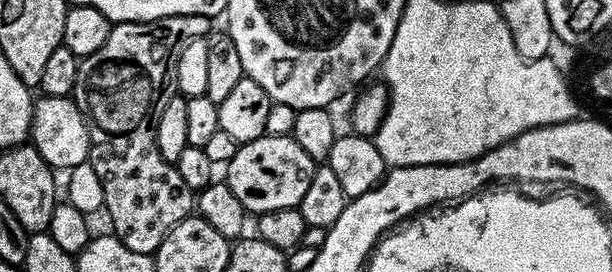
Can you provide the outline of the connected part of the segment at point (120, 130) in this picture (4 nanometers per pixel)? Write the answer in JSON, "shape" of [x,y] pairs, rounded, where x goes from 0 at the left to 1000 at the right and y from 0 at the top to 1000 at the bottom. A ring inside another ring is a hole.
{"shape":[[[271,59],[243,81],[191,81],[180,132],[173,132],[173,162],[167,162],[160,191],[131,217],[127,294],[116,357],[144,460],[147,544],[142,592],[165,662],[172,724],[168,768],[183,783],[181,842],[188,871],[212,912],[212,926],[253,938],[268,871],[315,783],[317,706],[304,662],[291,647],[286,607],[273,596],[265,559],[258,559],[255,489],[265,397],[271,397],[289,342],[288,254],[297,176],[304,176],[310,147],[338,140],[348,96],[348,70],[337,59]]]}

